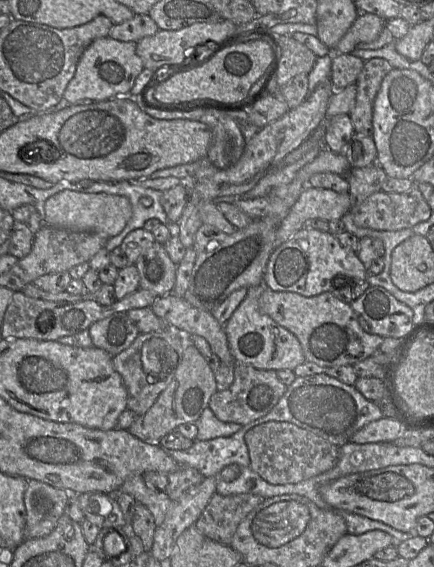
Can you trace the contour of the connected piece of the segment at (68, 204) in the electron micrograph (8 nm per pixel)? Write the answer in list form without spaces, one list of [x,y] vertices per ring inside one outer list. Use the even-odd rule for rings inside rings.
[[[63,190],[45,202],[45,224],[73,232],[98,233],[107,238],[123,231],[133,214],[128,198],[107,193],[84,193]]]

